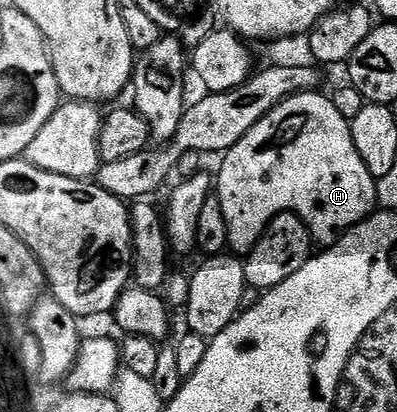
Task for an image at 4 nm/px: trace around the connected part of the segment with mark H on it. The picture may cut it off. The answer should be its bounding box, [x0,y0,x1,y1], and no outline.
[214,92,377,256]

